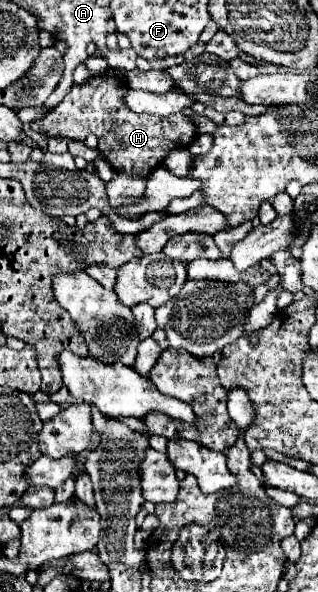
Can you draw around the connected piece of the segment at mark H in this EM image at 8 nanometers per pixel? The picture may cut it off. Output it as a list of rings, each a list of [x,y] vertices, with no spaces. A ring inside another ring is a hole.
[[[107,71],[99,77],[89,79],[83,87],[75,85],[55,109],[45,113],[43,119],[33,121],[31,129],[49,137],[63,137],[75,141],[83,141],[87,133],[93,133],[99,139],[99,151],[103,159],[115,171],[147,177],[151,169],[155,169],[171,149],[181,149],[191,145],[195,141],[197,131],[189,117],[185,117],[183,121],[181,113],[173,117],[133,113],[121,101],[123,91],[127,91],[125,81]]]

